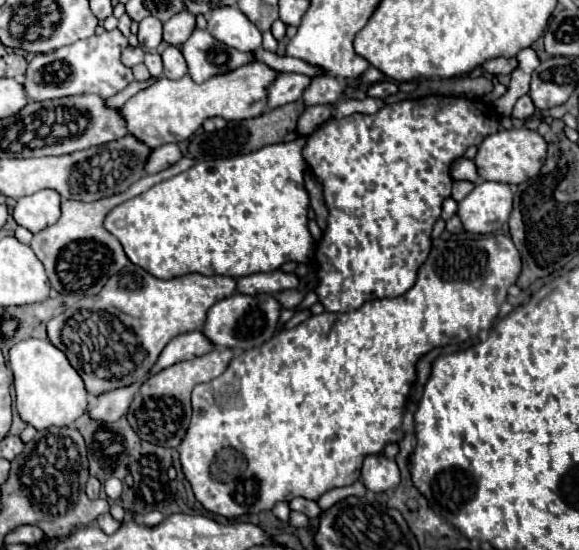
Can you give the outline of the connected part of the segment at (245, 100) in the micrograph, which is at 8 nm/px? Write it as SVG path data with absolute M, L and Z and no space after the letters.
M251 62L229 74L217 74L203 84L195 84L189 76L179 80L163 78L153 86L141 90L121 106L121 114L127 120L129 132L141 138L145 144L157 148L169 142L187 140L207 118L221 116L225 120L257 118L267 110L269 86L279 76L277 70L263 62Z

